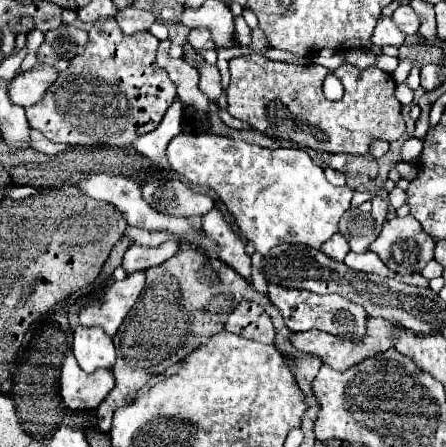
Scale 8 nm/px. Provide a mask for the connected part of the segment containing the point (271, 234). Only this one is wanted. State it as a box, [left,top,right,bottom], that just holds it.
[167,134,357,254]

